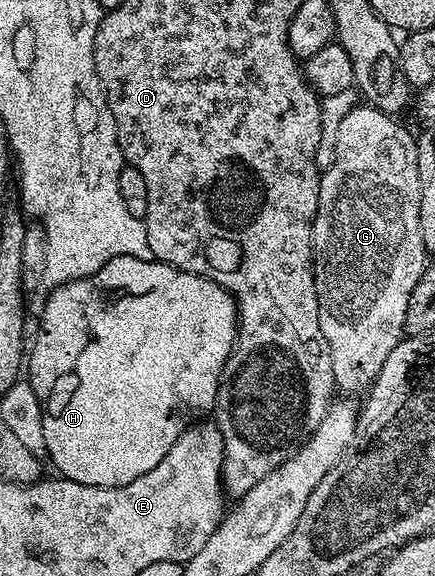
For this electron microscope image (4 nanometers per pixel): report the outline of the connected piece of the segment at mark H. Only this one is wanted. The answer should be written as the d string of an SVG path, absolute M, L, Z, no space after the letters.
M133 256L114 258L94 275L53 287L49 292L52 293L44 304L44 317L40 320L36 341L33 344L31 341L30 351L26 356L26 379L34 394L38 394L38 402L42 406L42 431L46 437L47 459L52 460L53 466L60 471L57 473L63 479L103 488L126 486L134 482L134 478L150 474L150 470L154 470L154 466L158 466L158 462L162 462L162 458L170 454L170 446L178 442L181 434L192 427L197 418L207 417L204 415L207 412L209 415L215 409L220 375L224 363L228 361L228 355L232 353L232 345L236 343L236 298L222 285L207 280L205 276L183 272L155 258L143 260Z

